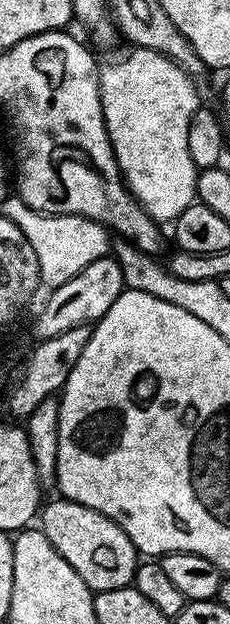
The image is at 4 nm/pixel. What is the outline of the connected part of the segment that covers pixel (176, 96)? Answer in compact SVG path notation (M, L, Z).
M131 47L128 52L116 63L104 62L100 66L99 92L103 120L115 151L115 160L123 172L123 182L135 200L143 204L143 208L156 221L173 221L197 199L195 186L199 180L199 171L193 165L193 157L189 157L189 121L201 105L199 91L195 88L196 80L169 57L144 47Z

